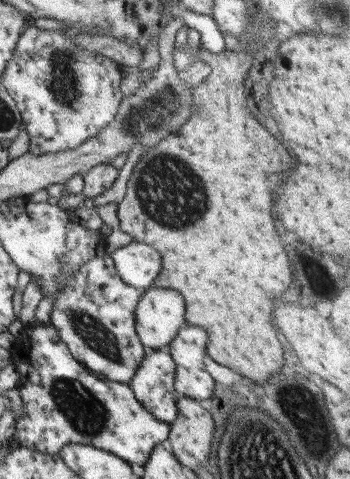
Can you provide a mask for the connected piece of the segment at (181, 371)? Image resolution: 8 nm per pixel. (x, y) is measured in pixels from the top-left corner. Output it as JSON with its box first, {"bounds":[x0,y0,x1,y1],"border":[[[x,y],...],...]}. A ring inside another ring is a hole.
{"bounds":[166,326,214,401],"border":[[[182,326],[170,340],[166,352],[170,354],[176,372],[174,388],[180,395],[196,401],[212,396],[214,380],[204,369],[202,358],[206,356],[208,335],[200,326]]]}

